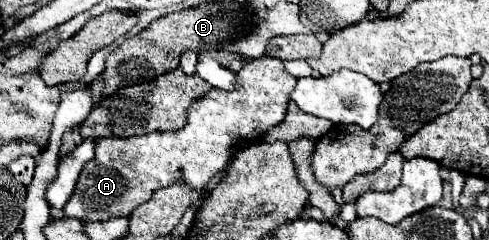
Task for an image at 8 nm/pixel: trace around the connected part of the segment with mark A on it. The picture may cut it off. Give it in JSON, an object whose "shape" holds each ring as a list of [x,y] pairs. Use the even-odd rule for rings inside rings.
{"shape":[[[259,57],[237,71],[237,89],[223,91],[213,87],[205,97],[199,97],[187,111],[185,127],[173,133],[153,131],[129,139],[97,139],[95,159],[83,167],[77,187],[63,207],[63,217],[83,223],[127,217],[137,205],[149,201],[157,189],[173,183],[185,183],[201,193],[211,177],[229,165],[231,151],[239,143],[263,139],[271,127],[285,119],[295,83],[297,79],[285,71],[283,61]]]}

